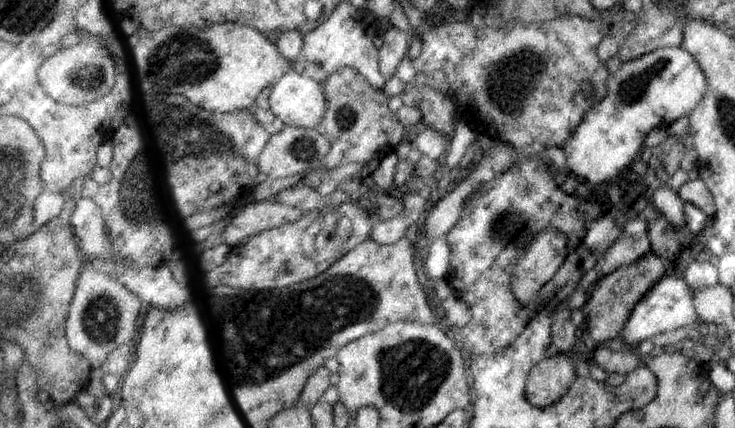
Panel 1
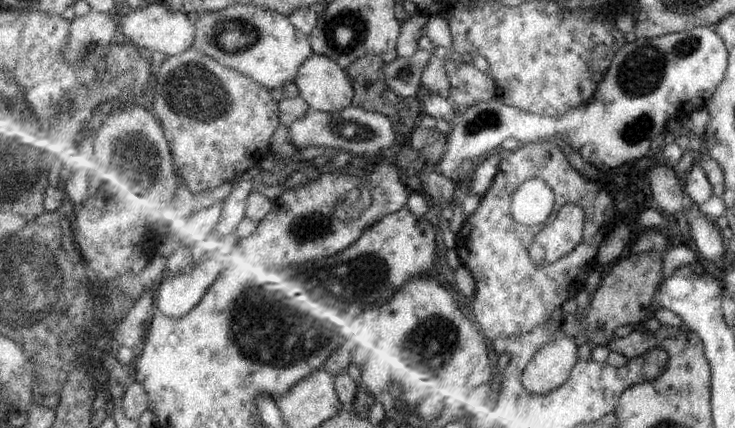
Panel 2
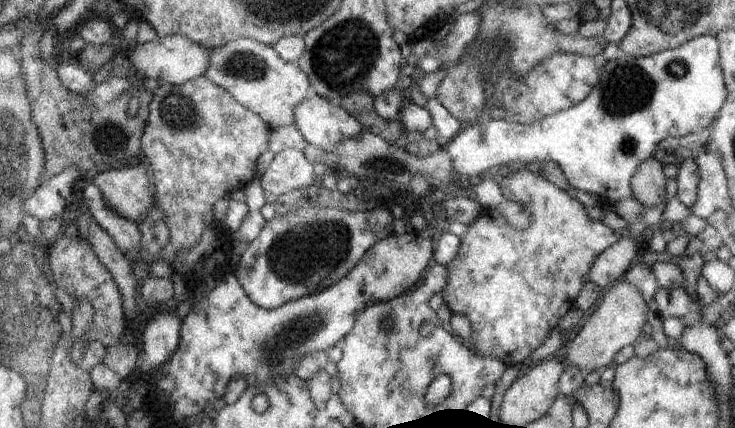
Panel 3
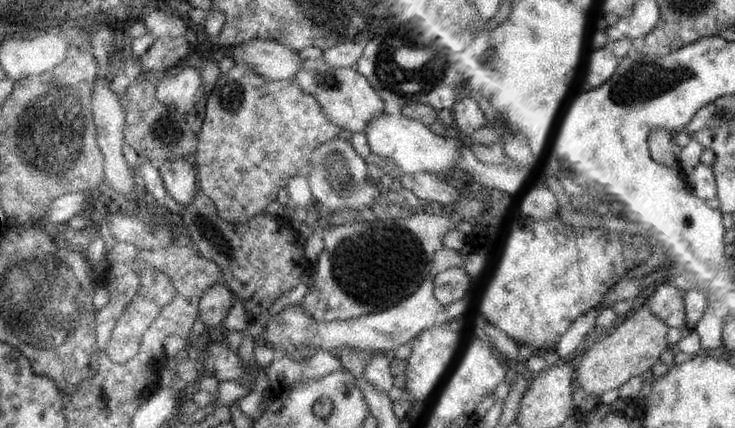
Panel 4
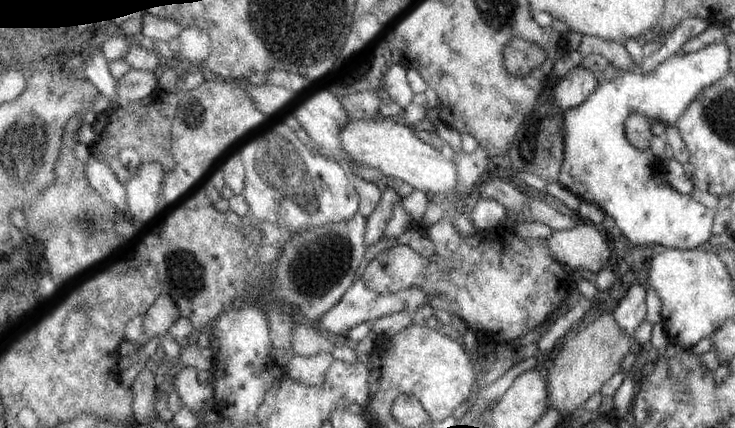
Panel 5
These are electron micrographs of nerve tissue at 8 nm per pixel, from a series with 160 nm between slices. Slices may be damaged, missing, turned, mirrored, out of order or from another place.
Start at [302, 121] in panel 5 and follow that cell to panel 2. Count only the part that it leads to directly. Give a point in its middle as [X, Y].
[263, 44]

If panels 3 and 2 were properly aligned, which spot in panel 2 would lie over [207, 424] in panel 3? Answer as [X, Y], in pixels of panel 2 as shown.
[226, 405]

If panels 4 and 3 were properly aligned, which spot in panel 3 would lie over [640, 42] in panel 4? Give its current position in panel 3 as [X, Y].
[623, 52]

